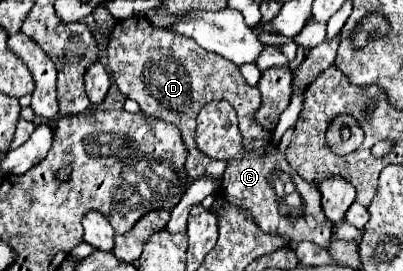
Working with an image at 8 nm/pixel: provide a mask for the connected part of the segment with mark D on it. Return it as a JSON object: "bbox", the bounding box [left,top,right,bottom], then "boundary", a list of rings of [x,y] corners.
{"bbox":[107,16,271,180],"boundary":[[[131,16],[119,20],[113,26],[107,52],[109,66],[113,70],[119,90],[127,98],[135,100],[141,106],[143,114],[179,126],[189,152],[185,164],[189,178],[195,180],[203,174],[221,178],[225,170],[225,162],[207,158],[195,146],[195,118],[199,110],[205,106],[205,102],[211,102],[213,98],[227,100],[237,110],[245,148],[257,150],[271,142],[271,132],[267,132],[255,122],[255,112],[261,106],[259,88],[249,86],[235,64],[229,64],[229,60],[221,60],[221,56],[207,52],[191,38],[173,34],[169,30],[159,30],[153,24],[149,24],[149,20],[143,16]]]}

